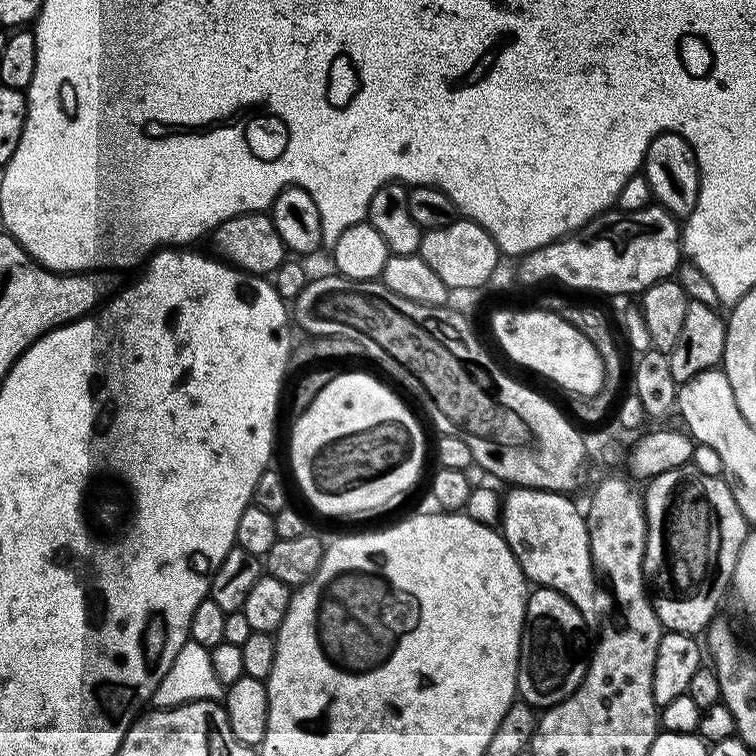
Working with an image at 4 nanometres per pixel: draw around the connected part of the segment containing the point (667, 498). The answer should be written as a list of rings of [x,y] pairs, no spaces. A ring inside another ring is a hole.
[[[685,466],[658,473],[646,485],[648,489],[644,488],[642,492],[645,517],[648,519],[644,575],[650,585],[652,605],[667,631],[696,636],[717,619],[716,607],[724,591],[729,591],[738,554],[748,536],[750,525],[742,510],[738,510],[738,502],[734,502],[734,494],[727,479],[720,476],[702,474],[695,467]]]

